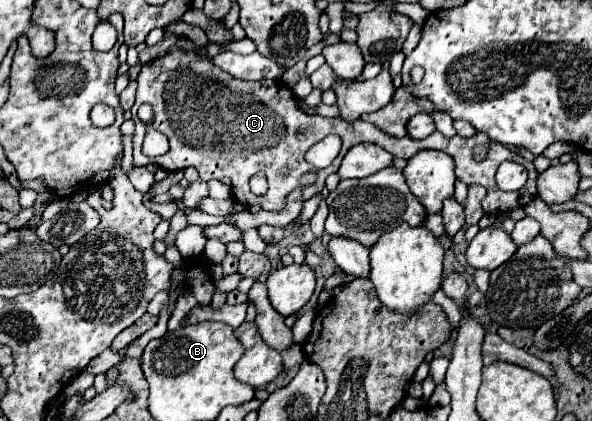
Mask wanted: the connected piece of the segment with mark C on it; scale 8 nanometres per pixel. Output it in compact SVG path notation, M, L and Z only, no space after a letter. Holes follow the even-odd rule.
M173 45L163 55L157 55L153 61L149 61L145 67L141 67L141 73L137 77L137 83L139 83L137 101L131 109L133 121L135 121L135 135L133 135L133 161L135 161L135 165L153 163L165 171L195 167L199 171L201 181L229 177L233 183L233 197L235 197L235 201L241 199L239 201L241 205L261 205L265 211L281 211L285 207L287 195L291 191L295 191L303 173L315 171L319 177L317 185L303 189L305 191L303 201L307 201L313 195L323 191L327 175L337 173L341 159L345 157L345 153L353 145L369 141L369 143L375 143L375 145L387 149L395 157L403 157L403 159L411 159L415 153L419 153L423 149L445 151L447 155L451 155L455 159L455 173L457 173L459 181L463 181L465 185L483 185L487 189L487 195L481 201L487 215L503 215L503 213L513 211L517 207L525 207L537 195L537 187L535 187L537 171L533 171L535 169L533 163L511 153L507 147L493 143L493 145L489 145L489 155L483 163L477 163L473 159L473 147L489 143L489 137L483 133L477 133L469 139L459 137L459 135L447 139L445 135L435 131L435 135L431 135L423 141L415 141L411 137L403 137L403 139L391 137L391 135L383 133L377 125L361 121L361 119L349 123L339 117L327 119L321 115L307 115L305 111L301 111L295 93L281 79L277 79L277 81L235 79L229 73L225 73L223 69L219 69L211 59L197 55L199 49L201 47L195 47L195 51L187 51L183 47ZM143 103L153 105L153 111L155 111L153 127L157 131L161 131L163 135L167 135L167 139L169 139L171 149L163 157L151 159L141 153L141 145L145 139L145 125L139 121L137 109ZM331 133L341 137L341 141L343 141L341 153L327 169L313 169L305 161L305 153L309 147L313 147L315 143L319 143L321 139L325 139ZM503 161L515 161L529 171L529 179L527 179L525 187L521 187L519 191L513 191L513 193L505 193L497 187L495 171L497 171L499 163L503 163ZM257 171L265 171L267 181L269 181L269 191L263 197L255 197L249 189L249 179Z

